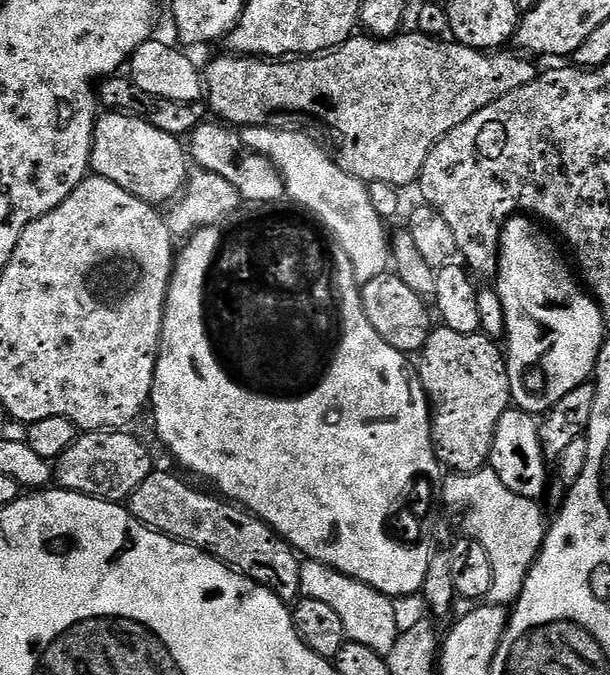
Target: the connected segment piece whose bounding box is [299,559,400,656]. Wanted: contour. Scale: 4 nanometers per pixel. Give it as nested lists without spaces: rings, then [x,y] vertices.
[[[305,559],[299,568],[299,588],[305,600],[325,602],[333,607],[346,630],[347,640],[368,646],[375,653],[387,656],[392,652],[400,634],[394,615],[393,599],[365,583],[358,582],[340,571],[334,571],[317,560]]]

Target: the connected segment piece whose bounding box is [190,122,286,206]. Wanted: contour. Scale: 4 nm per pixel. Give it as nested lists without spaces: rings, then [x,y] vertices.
[[[205,122],[197,126],[192,131],[190,137],[190,156],[194,161],[197,169],[213,172],[222,178],[226,178],[226,182],[230,182],[230,186],[234,186],[240,192],[241,201],[247,202],[252,206],[272,206],[277,202],[285,199],[286,193],[284,191],[284,180],[280,177],[280,171],[276,169],[276,165],[268,159],[267,156],[259,156],[256,152],[251,152],[247,146],[242,142],[239,131],[233,130],[231,127],[225,126],[220,122]]]

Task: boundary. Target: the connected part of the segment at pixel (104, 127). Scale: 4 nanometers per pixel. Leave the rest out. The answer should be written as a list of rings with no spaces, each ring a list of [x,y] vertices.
[[[105,111],[96,121],[96,129],[92,135],[91,171],[97,176],[106,178],[118,186],[122,186],[131,196],[137,196],[153,206],[161,206],[167,200],[175,201],[183,193],[190,175],[190,156],[177,137],[166,134],[166,130],[158,130],[158,126],[150,126],[137,116],[128,116],[124,112]]]

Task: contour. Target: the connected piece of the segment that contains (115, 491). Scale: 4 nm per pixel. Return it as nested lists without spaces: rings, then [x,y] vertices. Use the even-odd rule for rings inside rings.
[[[128,430],[80,432],[70,450],[54,461],[55,483],[66,492],[77,492],[99,500],[127,501],[154,471],[147,446],[130,433]]]

